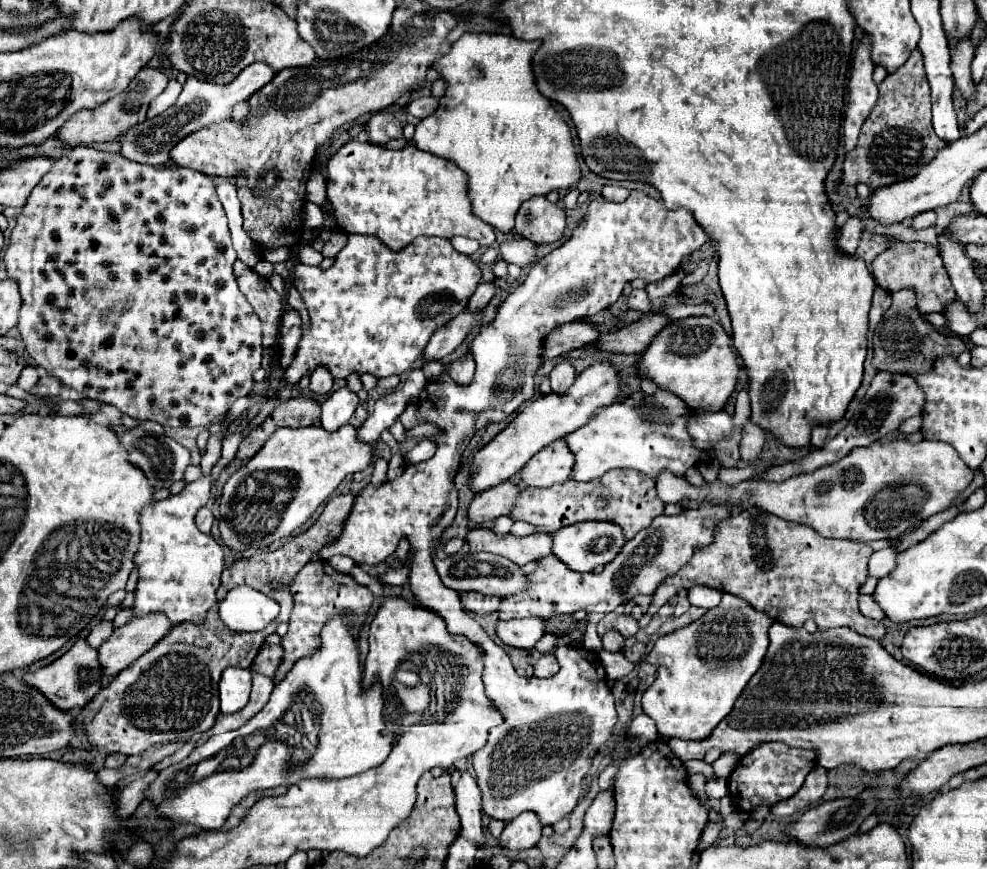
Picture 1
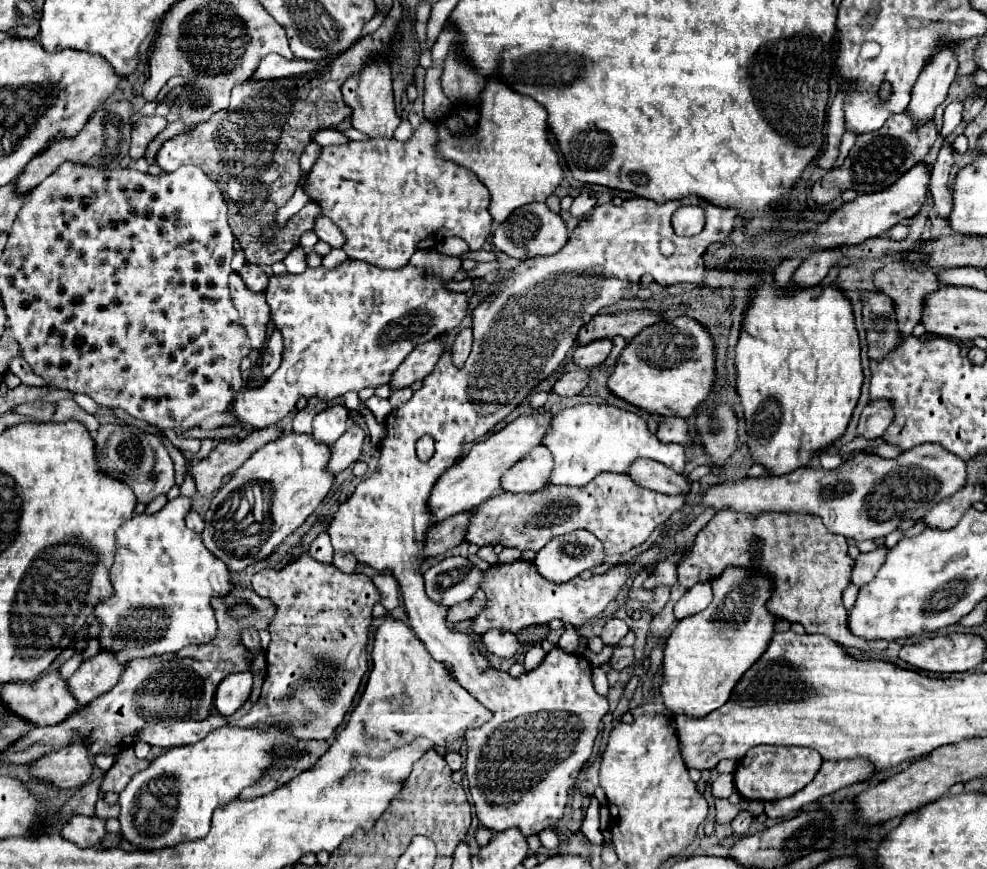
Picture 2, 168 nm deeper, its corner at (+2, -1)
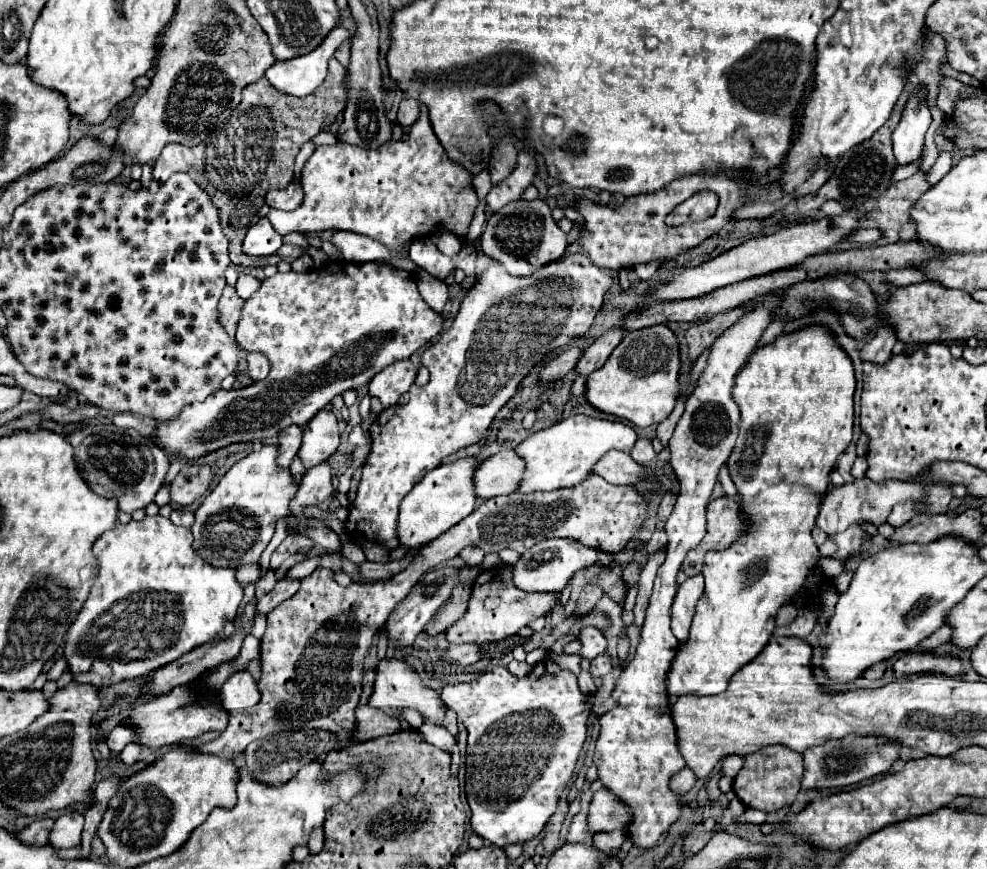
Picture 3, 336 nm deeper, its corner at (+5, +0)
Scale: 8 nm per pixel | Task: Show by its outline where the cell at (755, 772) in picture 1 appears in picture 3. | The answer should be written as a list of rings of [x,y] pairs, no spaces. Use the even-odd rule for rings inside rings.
[[[770,745],[758,753],[750,753],[744,759],[746,763],[734,779],[734,793],[740,797],[740,801],[746,807],[770,813],[786,805],[792,805],[792,801],[800,791],[800,781],[804,773],[804,759],[800,753],[790,751],[788,747],[782,747],[782,745]]]

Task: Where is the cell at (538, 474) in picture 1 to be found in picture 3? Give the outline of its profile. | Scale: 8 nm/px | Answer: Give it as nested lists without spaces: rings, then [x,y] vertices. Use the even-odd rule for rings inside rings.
[[[502,449],[496,455],[484,459],[476,471],[474,471],[474,495],[478,499],[492,499],[498,495],[506,495],[518,489],[518,479],[522,479],[522,459],[518,459],[518,455],[514,455],[512,449]]]

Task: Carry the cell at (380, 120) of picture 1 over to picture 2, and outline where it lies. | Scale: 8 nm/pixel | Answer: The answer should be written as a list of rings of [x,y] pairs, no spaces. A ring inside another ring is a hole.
[[[365,68],[365,72],[359,72],[357,76],[351,76],[343,84],[343,96],[349,100],[353,108],[353,128],[367,134],[369,138],[393,138],[395,128],[399,126],[401,118],[395,112],[393,104],[393,90],[391,90],[391,68]]]

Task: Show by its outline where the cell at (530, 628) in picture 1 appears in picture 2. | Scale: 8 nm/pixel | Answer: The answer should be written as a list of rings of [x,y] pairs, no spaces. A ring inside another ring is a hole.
[[[491,630],[483,634],[483,644],[491,654],[497,654],[501,658],[513,658],[521,648],[521,640],[513,632],[501,632],[501,630]]]

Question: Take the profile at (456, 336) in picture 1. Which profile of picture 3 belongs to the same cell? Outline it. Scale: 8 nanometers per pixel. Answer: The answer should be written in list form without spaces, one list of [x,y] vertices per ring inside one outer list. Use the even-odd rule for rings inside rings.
[[[402,359],[386,369],[382,369],[370,383],[368,395],[382,401],[384,407],[396,405],[398,397],[410,389],[416,379],[416,369],[410,359]]]

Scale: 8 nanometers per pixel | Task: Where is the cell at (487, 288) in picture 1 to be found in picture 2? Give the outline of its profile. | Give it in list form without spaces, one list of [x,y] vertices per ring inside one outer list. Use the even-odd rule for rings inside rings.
[[[463,328],[453,344],[453,350],[451,350],[451,356],[453,356],[453,364],[457,368],[463,368],[467,358],[469,358],[469,352],[471,352],[471,340],[473,340],[473,332],[471,328]]]

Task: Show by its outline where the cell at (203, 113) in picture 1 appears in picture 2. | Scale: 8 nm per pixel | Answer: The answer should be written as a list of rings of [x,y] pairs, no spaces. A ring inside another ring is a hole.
[[[269,54],[265,56],[257,70],[253,72],[253,76],[249,80],[269,80],[269,78],[289,78],[289,76],[301,76],[305,72],[313,72],[313,70],[321,70],[325,66],[327,60],[323,62],[307,62],[307,60],[285,60],[283,56],[277,54]]]

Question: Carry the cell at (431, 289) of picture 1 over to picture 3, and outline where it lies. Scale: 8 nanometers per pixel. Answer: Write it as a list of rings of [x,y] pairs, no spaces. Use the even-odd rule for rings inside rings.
[[[334,263],[308,273],[278,273],[264,279],[260,289],[244,303],[242,319],[238,321],[236,331],[236,343],[242,349],[258,351],[268,357],[268,377],[244,389],[218,389],[204,403],[186,405],[176,419],[156,425],[152,443],[164,449],[170,457],[186,455],[188,461],[194,461],[232,443],[270,439],[288,425],[304,427],[336,395],[360,385],[368,385],[376,373],[400,359],[408,359],[440,331],[442,315],[436,315],[424,303],[412,273],[378,267],[374,263]]]

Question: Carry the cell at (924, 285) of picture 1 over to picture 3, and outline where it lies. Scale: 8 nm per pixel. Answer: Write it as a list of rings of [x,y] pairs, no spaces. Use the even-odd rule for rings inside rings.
[[[882,325],[876,331],[876,337],[872,337],[868,343],[862,345],[860,349],[860,359],[870,361],[874,365],[882,365],[890,359],[892,347],[896,343],[896,335],[890,325]]]

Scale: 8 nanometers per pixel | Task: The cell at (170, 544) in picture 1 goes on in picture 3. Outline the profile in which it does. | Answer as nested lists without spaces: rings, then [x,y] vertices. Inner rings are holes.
[[[160,515],[116,525],[96,539],[92,551],[98,559],[98,577],[64,637],[64,657],[74,683],[90,683],[96,689],[104,689],[148,675],[190,653],[194,647],[212,641],[216,633],[222,631],[226,619],[236,617],[244,593],[242,587],[234,583],[234,569],[210,567],[198,559],[190,541],[190,529],[176,527],[170,519]]]

